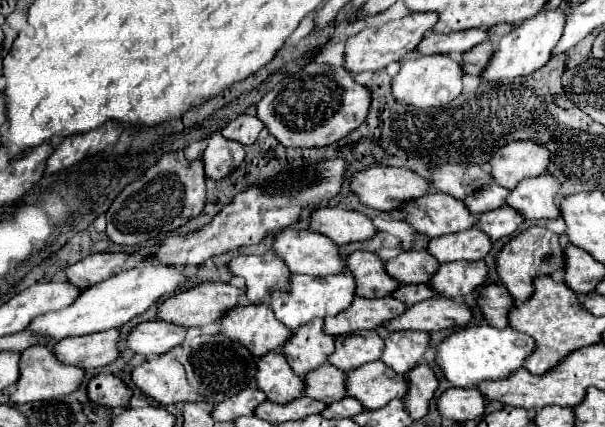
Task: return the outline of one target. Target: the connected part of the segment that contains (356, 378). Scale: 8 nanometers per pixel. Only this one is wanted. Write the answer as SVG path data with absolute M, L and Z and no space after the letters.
M383 362L363 364L347 372L347 394L359 400L367 410L383 408L389 400L403 398L405 392L405 376L393 372Z

